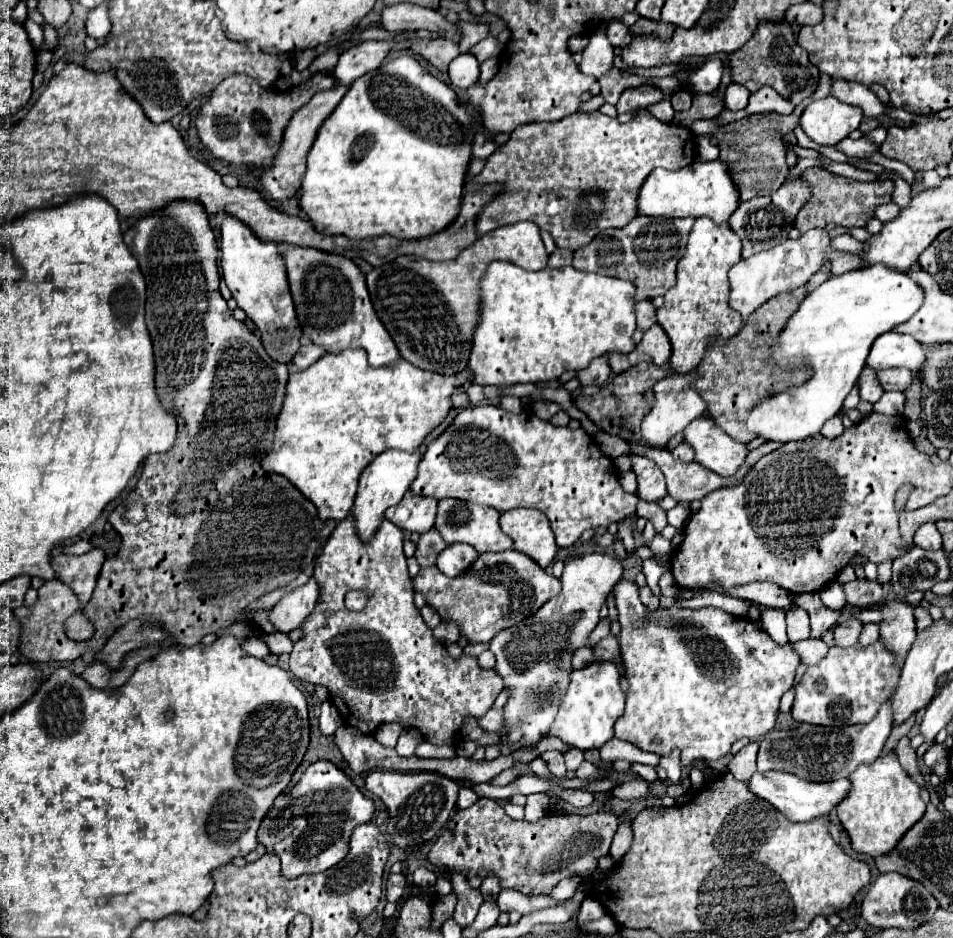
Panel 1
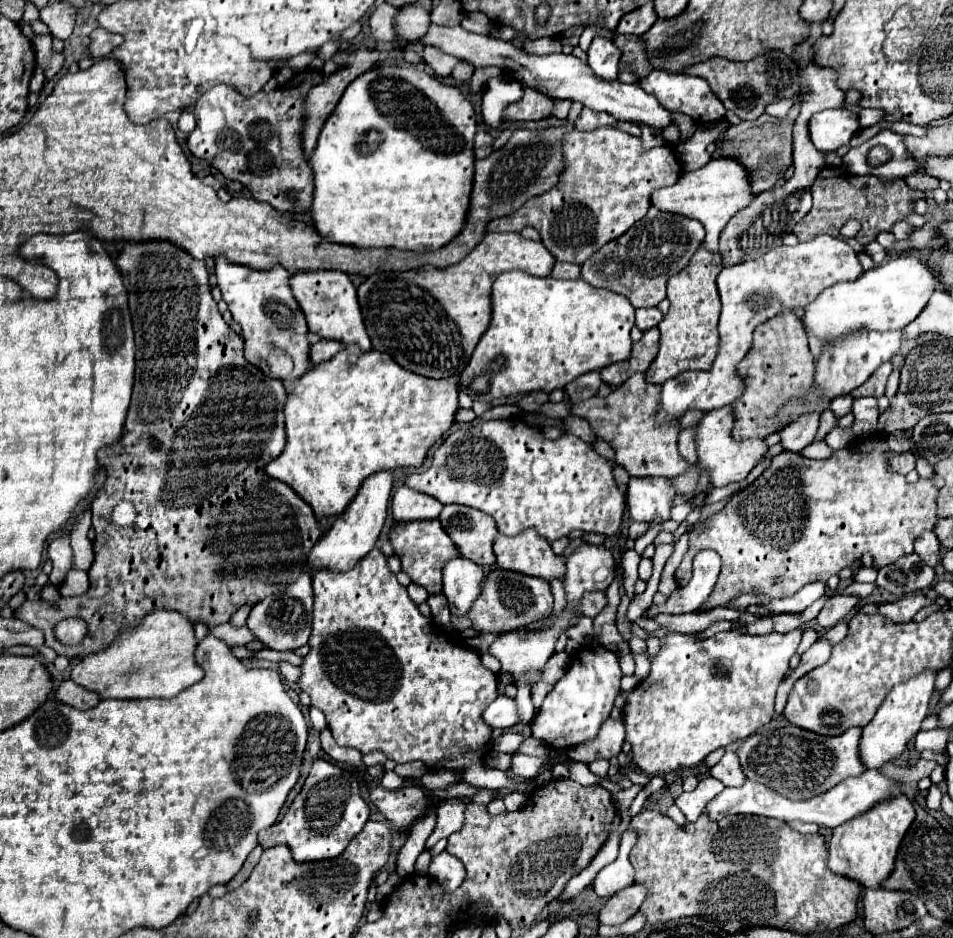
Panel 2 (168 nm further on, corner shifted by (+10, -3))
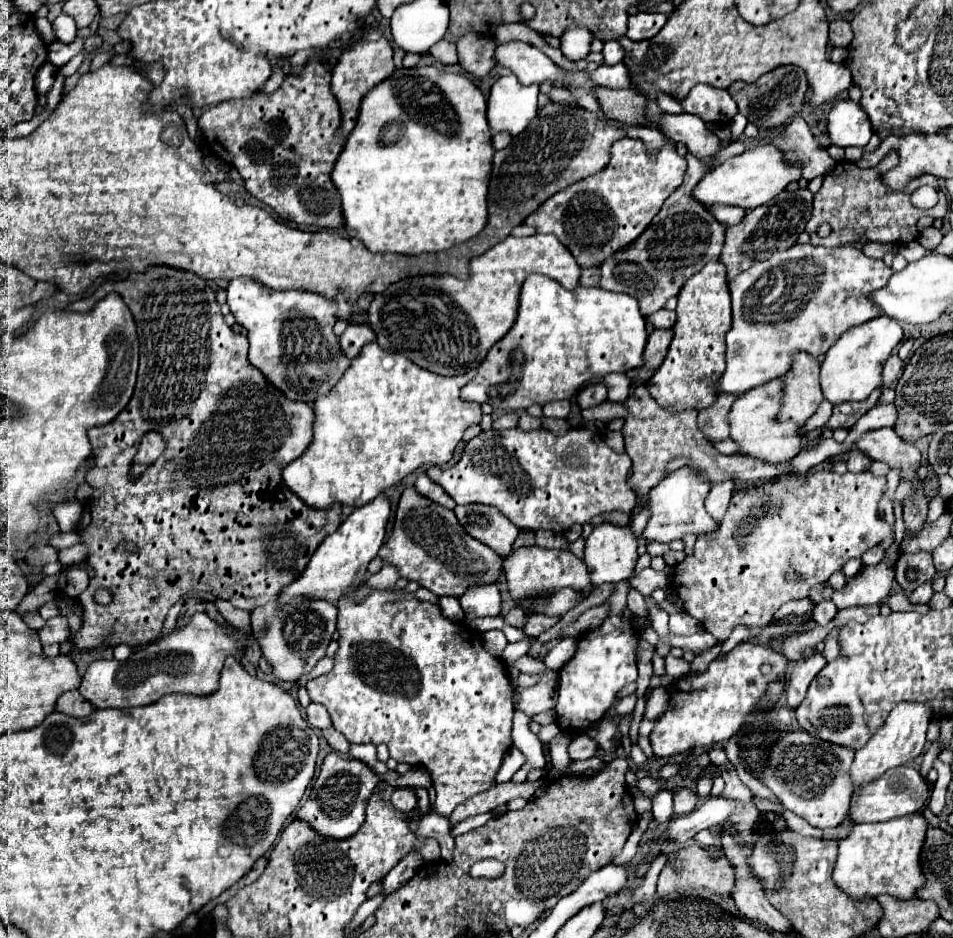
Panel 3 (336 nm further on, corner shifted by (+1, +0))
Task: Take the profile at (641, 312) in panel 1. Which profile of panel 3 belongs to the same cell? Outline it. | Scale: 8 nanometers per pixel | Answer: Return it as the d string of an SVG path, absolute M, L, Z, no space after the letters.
M661 308L659 312L655 312L653 316L647 316L647 318L655 324L655 328L673 328L675 320L677 320L677 314Z

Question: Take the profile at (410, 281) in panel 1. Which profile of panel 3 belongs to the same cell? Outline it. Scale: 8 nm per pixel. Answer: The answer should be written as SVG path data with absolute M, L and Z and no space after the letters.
M533 234L529 238L509 236L497 246L489 248L485 254L471 260L471 276L467 280L459 280L455 276L415 276L407 280L399 280L387 292L377 294L369 306L369 326L377 334L377 344L387 352L399 352L407 356L417 366L441 374L441 376L457 376L469 370L475 370L491 350L495 342L499 342L515 324L519 310L519 294L523 280L529 274L543 274L547 278L557 280L563 288L573 290L579 286L581 268L571 256L571 252L553 236L553 234Z

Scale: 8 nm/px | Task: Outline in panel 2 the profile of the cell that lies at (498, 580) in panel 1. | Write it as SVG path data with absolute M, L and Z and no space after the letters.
M492 569L482 583L480 597L472 603L466 617L478 633L506 633L540 621L552 613L552 593L546 579L514 573L508 569Z

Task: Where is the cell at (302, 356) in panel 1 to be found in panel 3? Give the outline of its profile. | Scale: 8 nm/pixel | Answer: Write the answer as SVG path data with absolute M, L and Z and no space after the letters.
M351 324L345 334L341 336L341 350L347 354L347 358L357 358L365 344L375 342L375 332L369 324Z

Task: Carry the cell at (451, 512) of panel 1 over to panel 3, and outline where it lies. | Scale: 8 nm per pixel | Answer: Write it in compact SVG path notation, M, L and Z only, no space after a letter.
M455 506L455 514L467 534L493 548L497 554L511 554L511 546L519 534L519 528L511 524L511 520L503 516L495 506Z

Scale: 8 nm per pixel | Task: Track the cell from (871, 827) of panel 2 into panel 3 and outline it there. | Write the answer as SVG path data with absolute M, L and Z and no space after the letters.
M923 814L895 818L891 822L855 824L849 838L839 842L839 858L833 870L835 886L851 898L877 898L889 894L899 900L911 900L925 884L919 858L925 842L927 820Z

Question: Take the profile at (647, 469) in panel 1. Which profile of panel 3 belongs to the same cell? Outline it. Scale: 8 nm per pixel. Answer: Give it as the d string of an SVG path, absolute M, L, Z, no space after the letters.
M683 466L675 472L671 472L667 478L663 478L651 492L649 492L649 506L651 506L651 520L647 528L643 530L643 540L647 544L651 542L663 542L669 544L673 540L681 540L685 534L693 536L705 536L715 532L717 522L707 514L705 510L705 498L711 490L709 480L699 472L695 472L689 466Z

